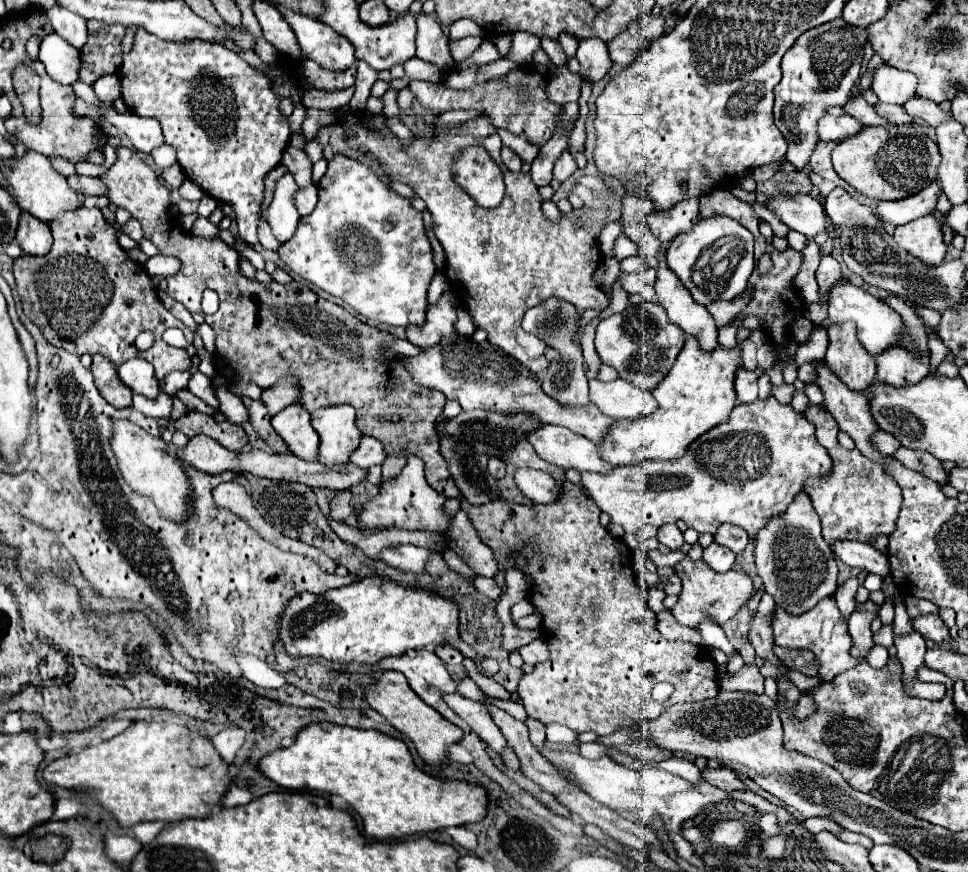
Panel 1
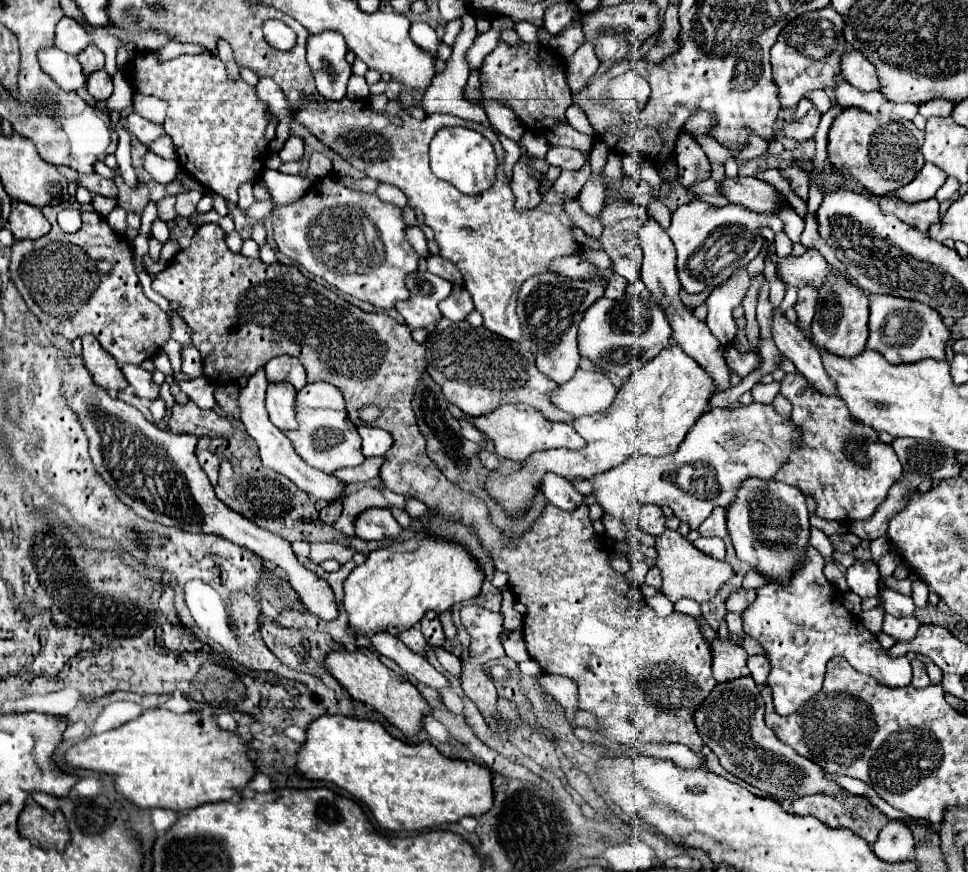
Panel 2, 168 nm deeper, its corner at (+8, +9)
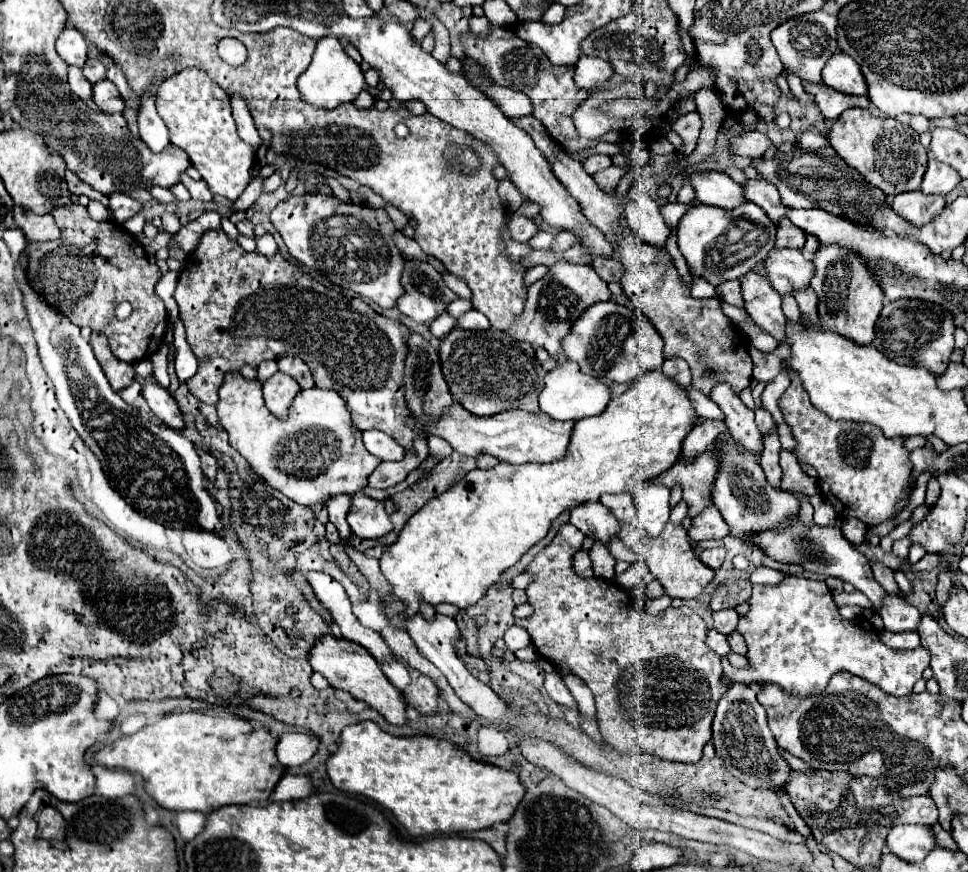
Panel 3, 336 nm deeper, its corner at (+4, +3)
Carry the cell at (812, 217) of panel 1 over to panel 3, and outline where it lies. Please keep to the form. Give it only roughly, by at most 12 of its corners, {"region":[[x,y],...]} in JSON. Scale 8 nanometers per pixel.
{"region":[[692,172],[696,200],[732,210],[746,200],[722,172]]}

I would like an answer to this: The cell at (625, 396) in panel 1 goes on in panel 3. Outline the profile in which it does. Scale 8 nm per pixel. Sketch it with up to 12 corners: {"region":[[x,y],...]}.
{"region":[[576,362],[554,366],[538,406],[554,420],[598,416],[610,402]]}

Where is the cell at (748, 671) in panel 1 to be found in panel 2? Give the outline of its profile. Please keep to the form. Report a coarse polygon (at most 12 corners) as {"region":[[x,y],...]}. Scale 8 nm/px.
{"region":[[712,642],[716,682],[750,676],[738,644]]}

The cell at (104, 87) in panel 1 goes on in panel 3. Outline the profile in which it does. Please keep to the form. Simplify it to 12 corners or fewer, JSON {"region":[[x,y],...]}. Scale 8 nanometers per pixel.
{"region":[[110,80],[94,84],[92,98],[102,112],[124,110],[118,88]]}

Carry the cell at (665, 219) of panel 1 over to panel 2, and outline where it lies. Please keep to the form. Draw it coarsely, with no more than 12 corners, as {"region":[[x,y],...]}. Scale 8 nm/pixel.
{"region":[[614,200],[600,212],[598,238],[612,270],[634,282],[643,253],[638,230],[648,211]]}

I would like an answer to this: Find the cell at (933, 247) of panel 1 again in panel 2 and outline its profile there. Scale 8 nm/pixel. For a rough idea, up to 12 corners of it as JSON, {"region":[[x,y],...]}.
{"region":[[880,198],[880,210],[924,232],[940,222],[936,198],[904,204]]}

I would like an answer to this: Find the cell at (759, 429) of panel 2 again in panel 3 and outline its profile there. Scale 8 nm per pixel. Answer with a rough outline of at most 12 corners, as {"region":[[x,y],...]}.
{"region":[[704,452],[694,464],[658,476],[668,488],[680,484],[688,514],[712,502],[710,494],[720,458]]}

